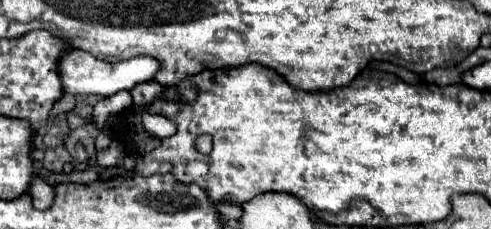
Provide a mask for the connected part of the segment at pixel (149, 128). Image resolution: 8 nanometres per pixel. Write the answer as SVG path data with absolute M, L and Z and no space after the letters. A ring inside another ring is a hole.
M144 112L144 116L140 116L142 126L148 134L152 134L154 138L168 138L176 132L176 122L168 120L162 114L152 114L152 112Z

